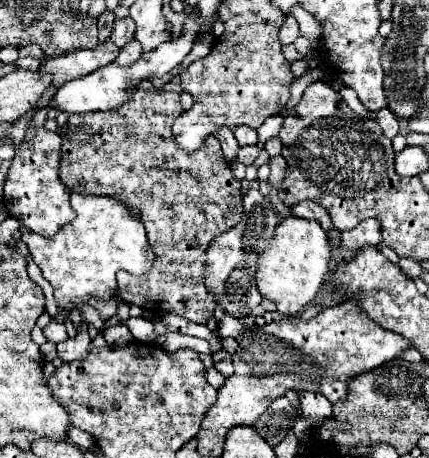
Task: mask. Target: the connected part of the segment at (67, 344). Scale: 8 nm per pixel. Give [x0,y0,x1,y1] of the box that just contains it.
[57,323,91,361]

